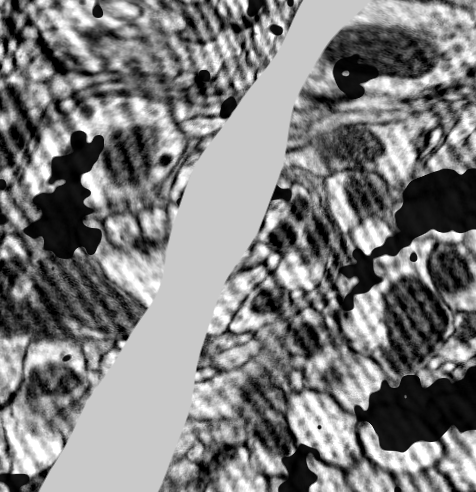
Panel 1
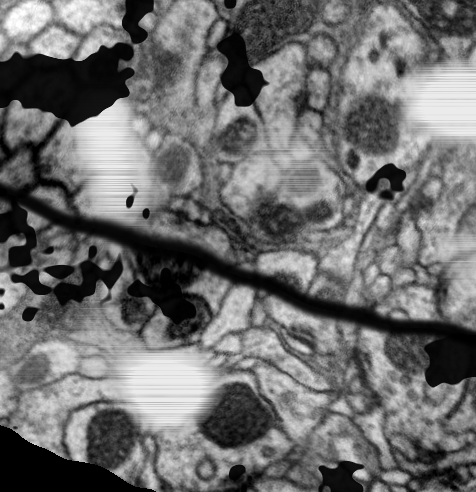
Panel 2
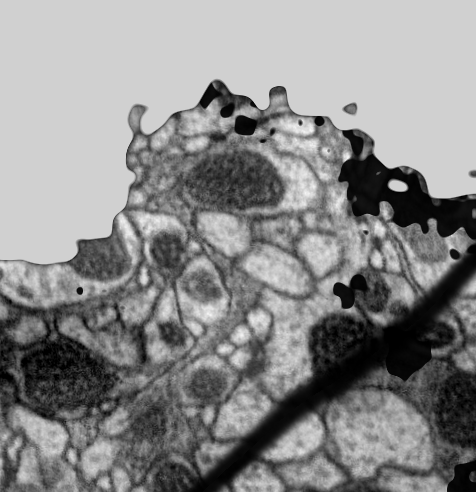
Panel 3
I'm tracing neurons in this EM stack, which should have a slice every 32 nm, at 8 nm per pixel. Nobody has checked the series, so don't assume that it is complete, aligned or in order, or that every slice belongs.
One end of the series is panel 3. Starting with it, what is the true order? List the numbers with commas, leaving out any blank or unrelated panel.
3, 1, 2

